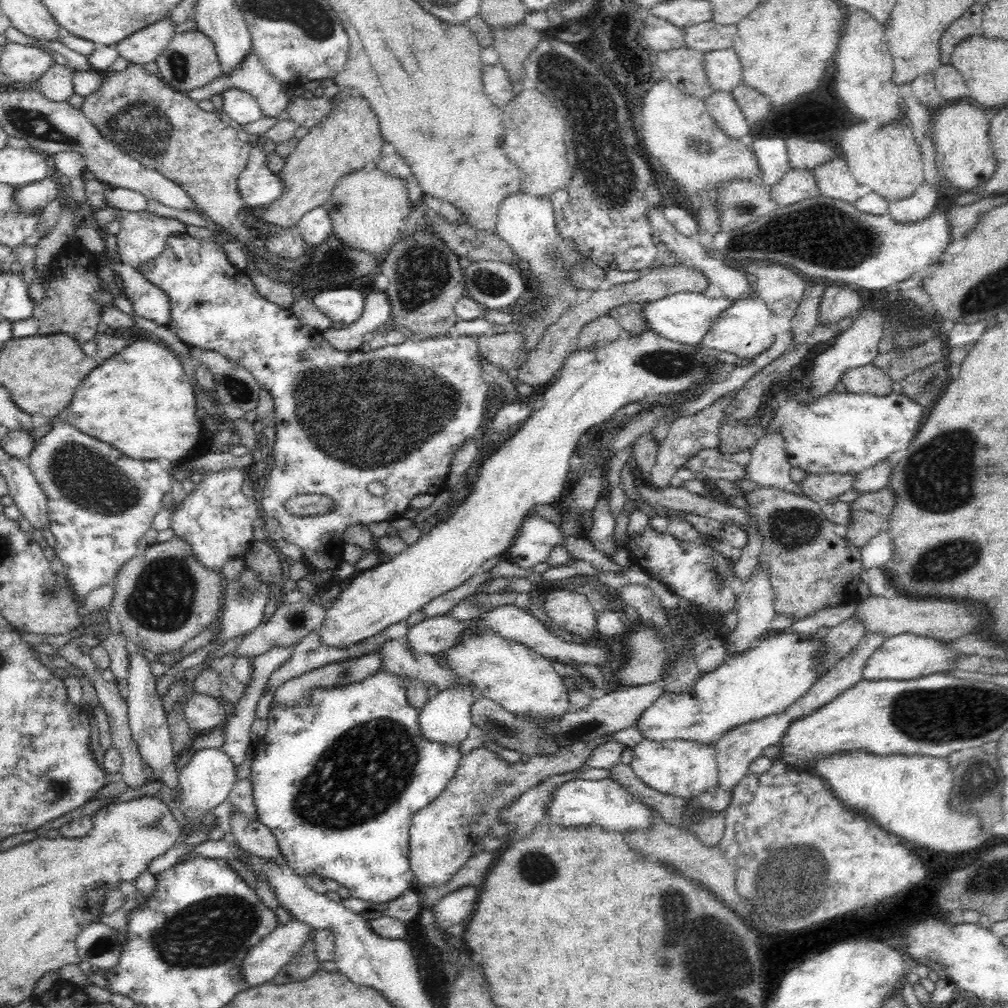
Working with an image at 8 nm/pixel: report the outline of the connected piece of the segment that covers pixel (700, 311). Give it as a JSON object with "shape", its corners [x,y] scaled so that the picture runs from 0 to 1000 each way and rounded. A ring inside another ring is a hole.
{"shape":[[[674,290],[650,299],[637,301],[637,314],[641,318],[642,327],[651,329],[654,333],[684,343],[692,342],[710,319],[710,315],[728,302],[722,295],[702,296],[698,291]]]}

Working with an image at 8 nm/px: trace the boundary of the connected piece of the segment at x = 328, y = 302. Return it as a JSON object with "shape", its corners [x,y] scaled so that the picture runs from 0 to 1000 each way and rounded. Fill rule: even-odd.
{"shape":[[[350,284],[337,287],[321,287],[310,300],[329,319],[349,321],[359,313],[363,292]]]}

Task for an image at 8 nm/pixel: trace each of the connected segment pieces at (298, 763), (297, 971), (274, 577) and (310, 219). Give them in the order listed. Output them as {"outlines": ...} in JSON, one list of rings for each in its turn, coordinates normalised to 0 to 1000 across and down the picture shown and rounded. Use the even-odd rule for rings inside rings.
{"outlines":[[[[376,664],[371,671],[361,673],[359,677],[349,677],[343,681],[329,681],[329,683],[312,683],[308,687],[310,696],[308,700],[276,700],[267,704],[266,722],[262,732],[252,738],[252,749],[247,770],[251,781],[251,793],[254,798],[255,814],[260,815],[274,828],[278,846],[284,850],[284,858],[290,861],[294,867],[315,868],[315,870],[328,871],[337,879],[345,881],[349,890],[361,892],[369,896],[385,895],[395,891],[402,883],[413,880],[411,866],[407,861],[407,817],[409,812],[417,804],[426,800],[429,794],[446,778],[450,772],[454,758],[458,754],[456,747],[457,738],[436,738],[421,732],[415,710],[418,704],[414,704],[405,697],[404,683],[401,674]]],[[[306,931],[306,935],[300,938],[298,945],[294,946],[288,954],[284,955],[272,968],[269,974],[282,976],[282,974],[292,974],[292,972],[302,972],[308,970],[315,961],[318,954],[313,948],[313,935]]],[[[267,536],[251,537],[248,544],[242,550],[242,558],[244,561],[248,561],[254,568],[256,568],[256,574],[262,576],[262,578],[279,579],[282,576],[282,568],[280,568],[280,556],[282,551],[273,542],[272,539]]],[[[315,204],[300,214],[295,226],[304,245],[317,244],[325,234],[330,233],[330,223],[323,206]]]]}

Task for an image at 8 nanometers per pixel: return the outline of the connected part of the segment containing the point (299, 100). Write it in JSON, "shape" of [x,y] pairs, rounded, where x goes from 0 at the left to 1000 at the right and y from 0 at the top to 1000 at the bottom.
{"shape":[[[292,93],[285,101],[284,109],[295,125],[303,125],[309,128],[330,108],[331,100],[330,97],[322,96],[304,98],[300,97],[299,94]]]}

